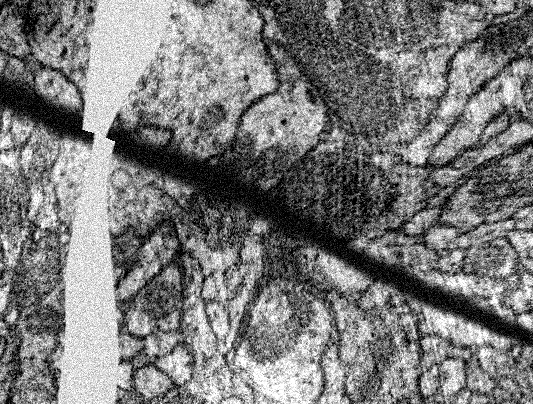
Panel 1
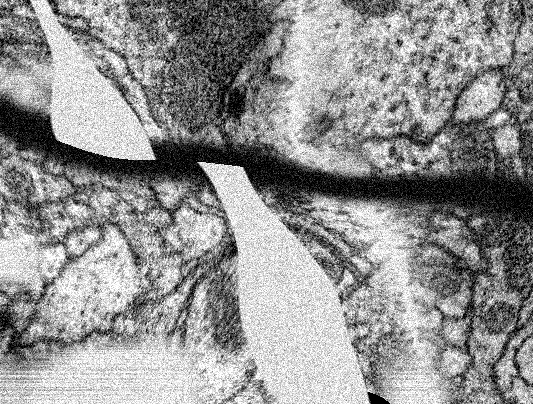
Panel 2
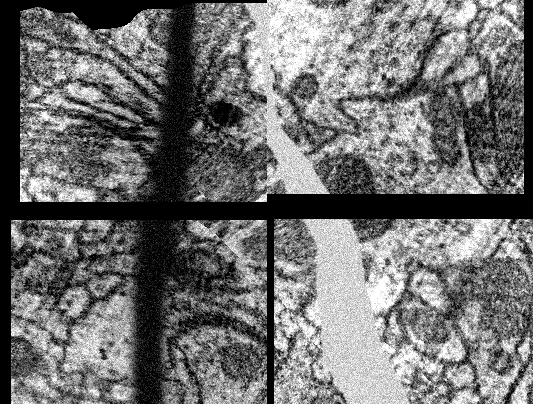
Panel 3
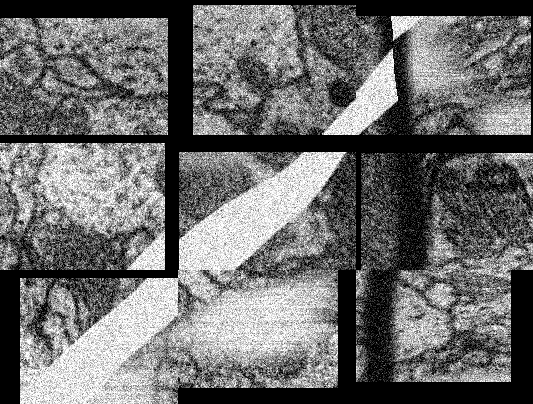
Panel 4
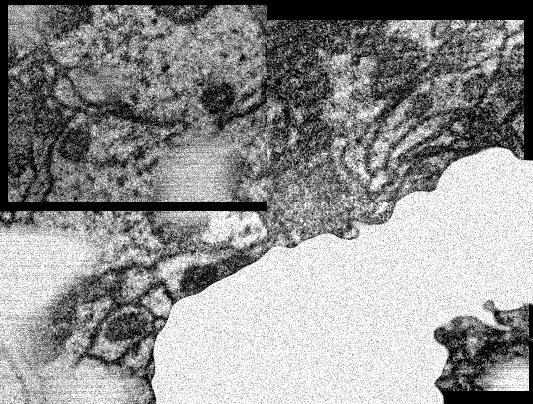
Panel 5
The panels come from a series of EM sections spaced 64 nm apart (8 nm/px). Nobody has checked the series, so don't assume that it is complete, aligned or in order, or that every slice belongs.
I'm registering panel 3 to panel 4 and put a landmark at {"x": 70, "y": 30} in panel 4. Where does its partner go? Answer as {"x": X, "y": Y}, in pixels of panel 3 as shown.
{"x": 448, "y": 3}

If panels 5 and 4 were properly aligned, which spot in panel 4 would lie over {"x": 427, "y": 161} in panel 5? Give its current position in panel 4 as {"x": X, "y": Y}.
{"x": 445, "y": 166}

